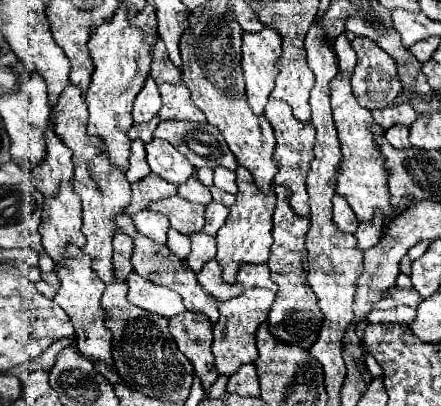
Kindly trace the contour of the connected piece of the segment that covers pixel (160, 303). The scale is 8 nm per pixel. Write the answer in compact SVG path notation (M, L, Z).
M137 273L129 275L127 285L129 285L127 299L145 311L157 313L165 319L171 319L173 315L179 315L185 311L185 305L175 291L157 287L157 285L141 279Z

